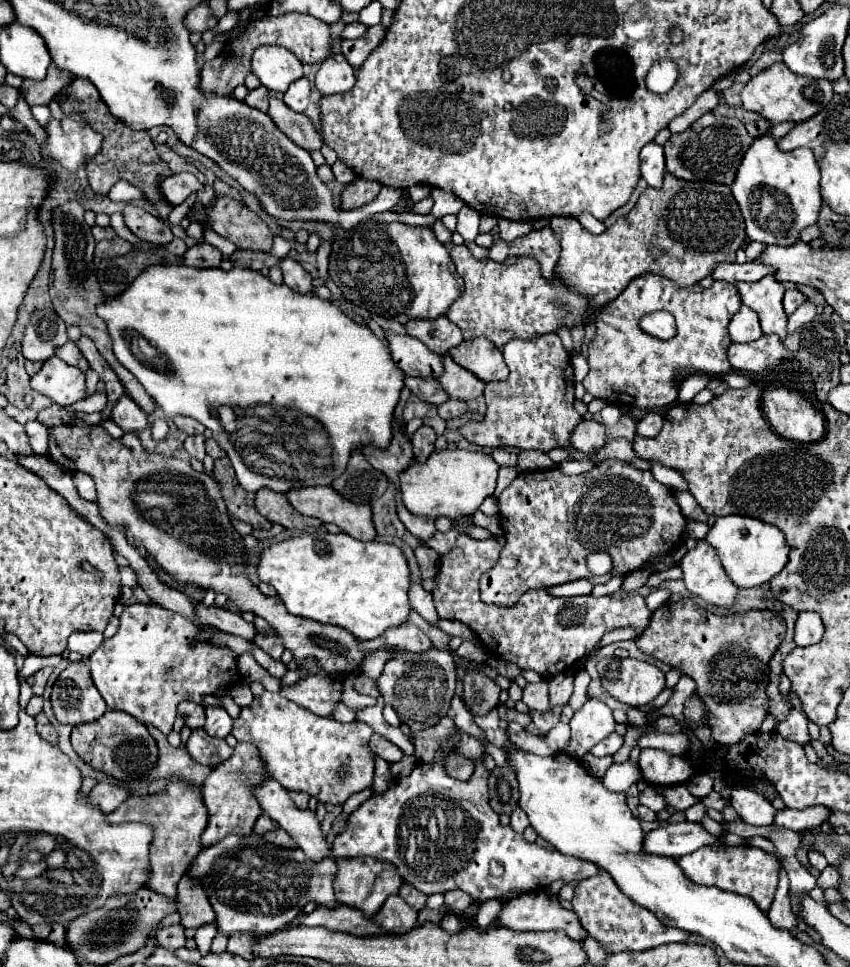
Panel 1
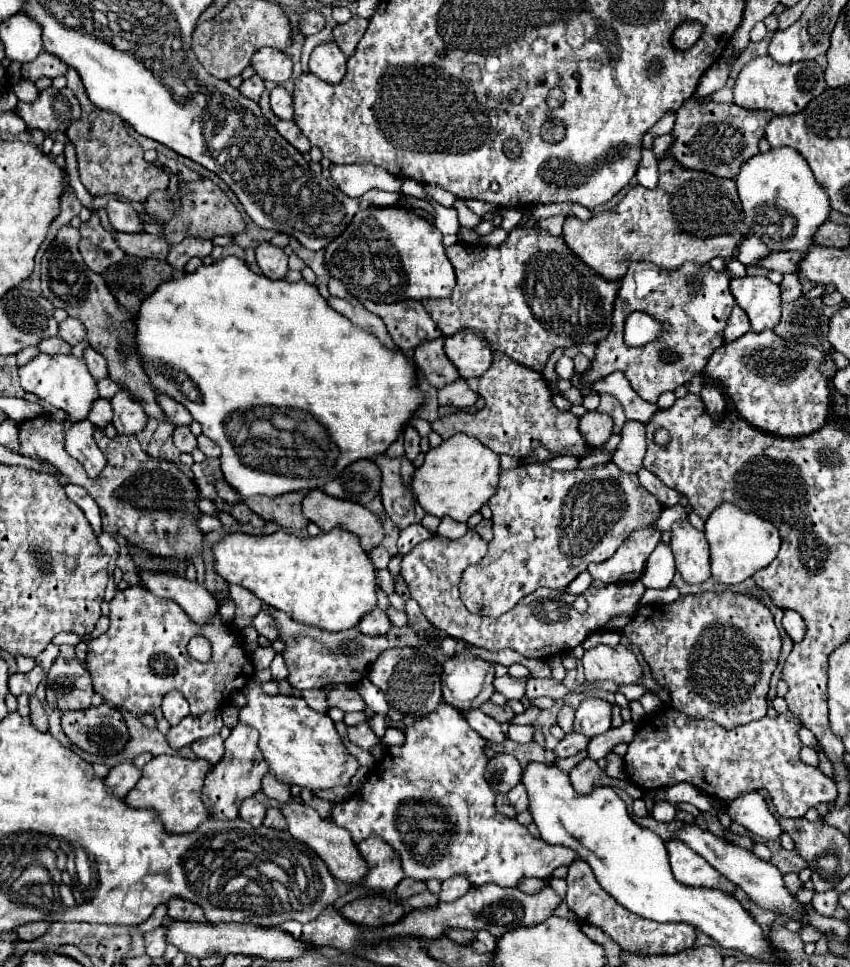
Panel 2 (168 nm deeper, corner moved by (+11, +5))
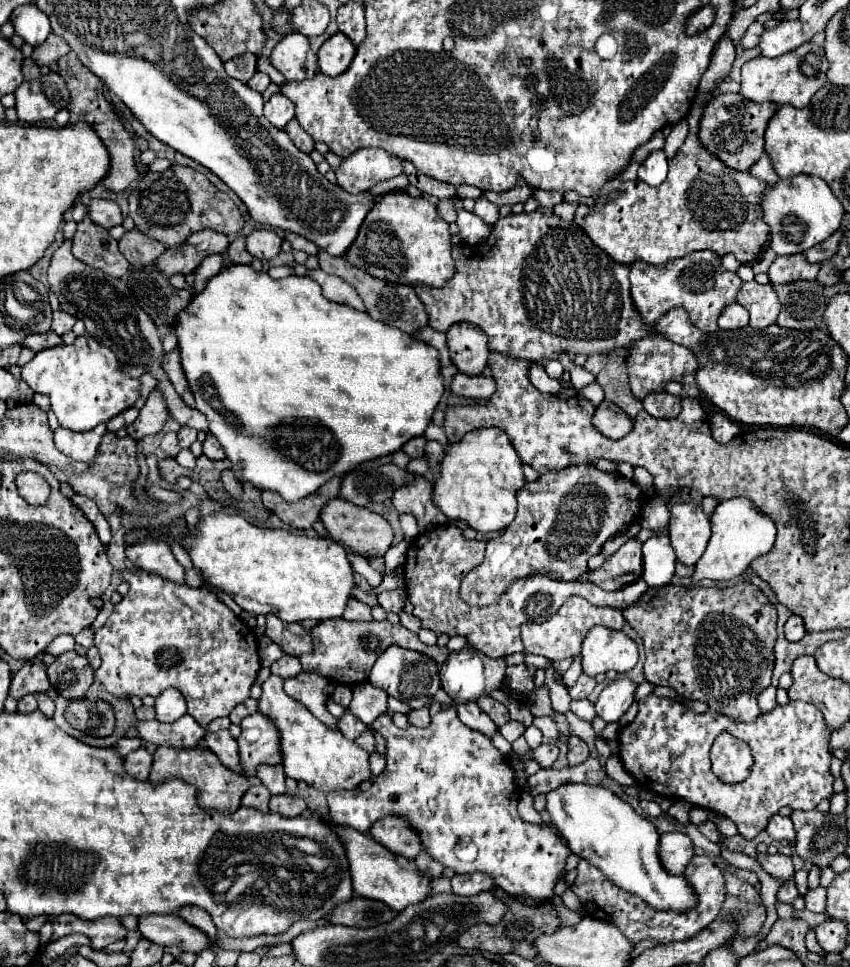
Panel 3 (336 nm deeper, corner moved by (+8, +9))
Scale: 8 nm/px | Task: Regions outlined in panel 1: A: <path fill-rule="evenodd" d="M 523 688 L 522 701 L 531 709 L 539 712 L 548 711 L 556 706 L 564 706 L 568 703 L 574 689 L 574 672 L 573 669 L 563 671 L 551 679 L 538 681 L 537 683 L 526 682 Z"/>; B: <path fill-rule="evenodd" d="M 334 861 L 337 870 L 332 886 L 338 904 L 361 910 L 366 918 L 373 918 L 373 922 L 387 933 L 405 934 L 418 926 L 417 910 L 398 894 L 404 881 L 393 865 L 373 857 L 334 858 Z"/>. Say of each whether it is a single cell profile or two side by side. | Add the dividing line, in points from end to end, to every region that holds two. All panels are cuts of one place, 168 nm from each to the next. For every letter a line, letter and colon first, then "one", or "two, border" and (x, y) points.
A: two, border (547, 680), (548, 706), (550, 708)
B: two, border (397, 894), (391, 894), (381, 904), (373, 917)

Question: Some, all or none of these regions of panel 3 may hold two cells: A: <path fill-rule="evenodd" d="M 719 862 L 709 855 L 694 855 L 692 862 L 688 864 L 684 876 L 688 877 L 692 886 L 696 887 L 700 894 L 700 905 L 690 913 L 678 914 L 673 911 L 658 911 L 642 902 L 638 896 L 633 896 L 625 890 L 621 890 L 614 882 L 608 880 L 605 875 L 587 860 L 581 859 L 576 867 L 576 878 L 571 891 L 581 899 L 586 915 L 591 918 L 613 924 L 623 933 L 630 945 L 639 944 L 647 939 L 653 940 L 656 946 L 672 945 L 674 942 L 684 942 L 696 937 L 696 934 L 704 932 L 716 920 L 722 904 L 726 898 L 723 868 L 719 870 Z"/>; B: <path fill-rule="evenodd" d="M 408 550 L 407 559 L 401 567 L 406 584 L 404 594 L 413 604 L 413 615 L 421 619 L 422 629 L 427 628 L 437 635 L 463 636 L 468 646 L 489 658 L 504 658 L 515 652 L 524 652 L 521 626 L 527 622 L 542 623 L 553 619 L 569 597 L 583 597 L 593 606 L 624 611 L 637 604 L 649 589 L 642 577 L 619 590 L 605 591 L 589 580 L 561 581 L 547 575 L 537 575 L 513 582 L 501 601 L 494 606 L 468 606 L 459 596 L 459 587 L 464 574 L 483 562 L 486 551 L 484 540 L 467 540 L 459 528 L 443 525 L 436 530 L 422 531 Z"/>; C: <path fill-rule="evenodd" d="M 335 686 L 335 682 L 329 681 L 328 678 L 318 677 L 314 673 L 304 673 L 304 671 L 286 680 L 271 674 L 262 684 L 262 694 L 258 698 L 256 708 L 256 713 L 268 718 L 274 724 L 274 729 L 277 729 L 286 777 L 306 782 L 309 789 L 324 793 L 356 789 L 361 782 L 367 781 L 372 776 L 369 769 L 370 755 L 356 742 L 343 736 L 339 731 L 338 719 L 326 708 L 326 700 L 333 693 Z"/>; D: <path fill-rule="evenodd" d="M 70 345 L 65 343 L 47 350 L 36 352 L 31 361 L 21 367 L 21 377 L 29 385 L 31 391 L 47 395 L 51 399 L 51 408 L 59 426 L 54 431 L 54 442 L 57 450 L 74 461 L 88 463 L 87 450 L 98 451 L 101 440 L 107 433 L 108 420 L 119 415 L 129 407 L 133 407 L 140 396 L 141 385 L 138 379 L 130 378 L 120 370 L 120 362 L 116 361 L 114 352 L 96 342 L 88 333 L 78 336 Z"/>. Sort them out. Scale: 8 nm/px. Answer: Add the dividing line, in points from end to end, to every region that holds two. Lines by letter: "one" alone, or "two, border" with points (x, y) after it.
A: one
B: one
C: two, border (284, 680), (282, 682), (282, 689), (286, 693), (300, 701), (326, 725), (338, 731)
D: two, border (105, 423), (101, 421), (90, 429), (83, 431), (74, 431), (59, 425)

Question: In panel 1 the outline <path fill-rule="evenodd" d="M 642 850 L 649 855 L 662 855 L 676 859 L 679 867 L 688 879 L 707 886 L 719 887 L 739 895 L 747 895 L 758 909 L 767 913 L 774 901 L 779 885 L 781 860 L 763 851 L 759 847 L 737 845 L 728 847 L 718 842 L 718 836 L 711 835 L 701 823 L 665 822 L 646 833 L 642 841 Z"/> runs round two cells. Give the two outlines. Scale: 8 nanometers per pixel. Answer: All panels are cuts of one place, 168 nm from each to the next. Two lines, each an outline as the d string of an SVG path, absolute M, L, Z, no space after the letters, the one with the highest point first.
M665 822L646 833L642 841L642 850L649 855L662 855L680 859L703 846L720 846L718 836L711 835L701 823Z
M720 844L720 846L703 846L700 850L693 851L676 861L691 881L719 887L723 891L731 891L742 896L747 895L756 903L758 909L765 913L769 912L779 885L779 871L781 871L781 860L775 855L750 845L728 847Z

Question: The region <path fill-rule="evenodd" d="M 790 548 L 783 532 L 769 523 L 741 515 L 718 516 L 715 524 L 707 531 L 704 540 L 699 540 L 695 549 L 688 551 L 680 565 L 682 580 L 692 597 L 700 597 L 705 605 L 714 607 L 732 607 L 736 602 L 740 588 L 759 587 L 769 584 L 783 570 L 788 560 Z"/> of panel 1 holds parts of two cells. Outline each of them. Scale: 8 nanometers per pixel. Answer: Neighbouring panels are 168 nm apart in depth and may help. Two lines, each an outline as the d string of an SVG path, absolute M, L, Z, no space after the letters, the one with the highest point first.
M735 514L718 516L704 540L715 548L723 570L737 588L769 584L783 570L790 553L785 535L775 525Z
M699 540L695 549L688 551L680 565L682 580L692 597L700 597L705 605L714 607L732 607L736 602L738 591L719 560L713 546Z

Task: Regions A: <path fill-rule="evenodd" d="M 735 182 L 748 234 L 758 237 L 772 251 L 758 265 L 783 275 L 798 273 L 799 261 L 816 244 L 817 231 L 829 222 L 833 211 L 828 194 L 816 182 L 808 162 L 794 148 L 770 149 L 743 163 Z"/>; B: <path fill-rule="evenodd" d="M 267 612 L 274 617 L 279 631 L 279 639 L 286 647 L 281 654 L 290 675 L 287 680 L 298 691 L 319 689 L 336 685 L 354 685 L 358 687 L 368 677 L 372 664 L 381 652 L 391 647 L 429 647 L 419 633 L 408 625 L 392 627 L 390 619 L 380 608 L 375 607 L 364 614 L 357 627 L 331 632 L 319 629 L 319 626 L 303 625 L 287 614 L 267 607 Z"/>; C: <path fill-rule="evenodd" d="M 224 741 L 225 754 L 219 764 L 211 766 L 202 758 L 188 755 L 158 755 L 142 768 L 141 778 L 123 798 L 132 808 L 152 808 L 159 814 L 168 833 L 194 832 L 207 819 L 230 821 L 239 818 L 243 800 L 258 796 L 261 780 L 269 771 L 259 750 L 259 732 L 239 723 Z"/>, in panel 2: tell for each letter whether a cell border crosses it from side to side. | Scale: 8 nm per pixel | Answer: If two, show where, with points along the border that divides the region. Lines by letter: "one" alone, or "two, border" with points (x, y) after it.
A: two, border (772, 251), (799, 250), (803, 254)
B: two, border (356, 628), (365, 635), (385, 633), (392, 628)
C: two, border (212, 766), (204, 778), (201, 789), (201, 800), (210, 812), (209, 818)

